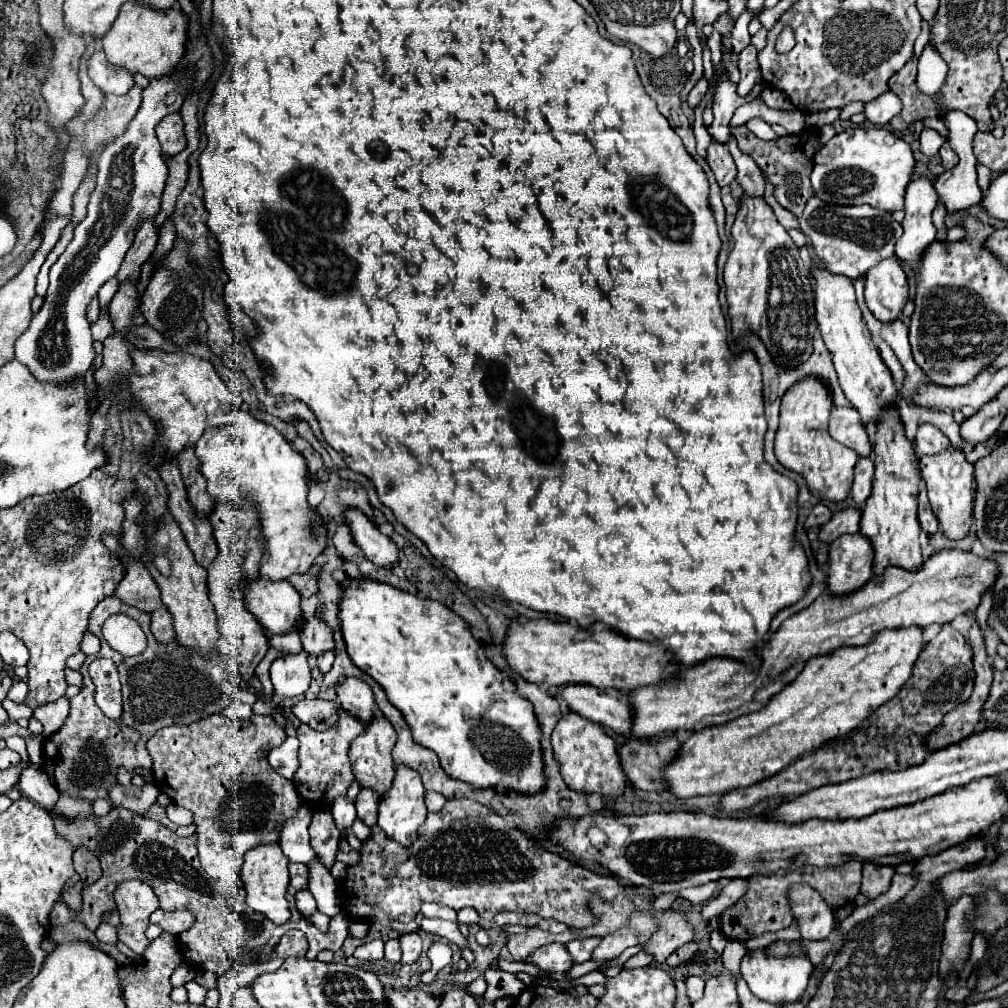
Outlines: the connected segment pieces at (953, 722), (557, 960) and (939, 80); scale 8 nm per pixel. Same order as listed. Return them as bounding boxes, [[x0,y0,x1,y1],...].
[[928,613,992,749],[526,943,572,973],[916,41,948,101]]

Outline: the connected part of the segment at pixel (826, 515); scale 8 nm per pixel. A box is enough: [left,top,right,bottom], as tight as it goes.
[806,503,832,529]

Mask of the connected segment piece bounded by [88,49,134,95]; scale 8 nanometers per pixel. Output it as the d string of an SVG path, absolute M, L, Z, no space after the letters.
M98 49L88 61L90 79L108 95L124 95L134 85L134 75L126 69L116 69L116 65L108 65L104 51Z

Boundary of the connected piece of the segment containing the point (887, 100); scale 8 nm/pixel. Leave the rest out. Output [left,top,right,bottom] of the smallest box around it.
[864,89,902,125]

